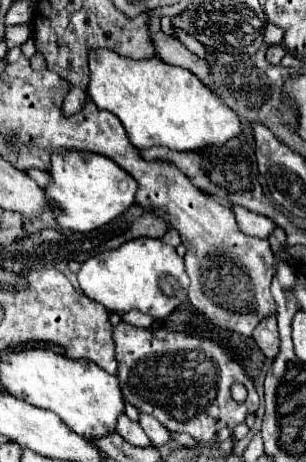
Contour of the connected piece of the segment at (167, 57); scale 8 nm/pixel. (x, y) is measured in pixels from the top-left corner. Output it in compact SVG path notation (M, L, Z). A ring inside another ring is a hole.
M158 17L152 19L150 29L152 29L152 37L156 39L154 41L156 43L156 51L158 51L158 55L160 55L162 61L192 71L200 81L204 81L204 85L208 85L208 89L216 91L216 83L212 79L210 65L204 59L200 59L198 55L194 55L192 51L188 51L178 39L172 39L172 37L164 35L162 29L160 29L160 19Z

